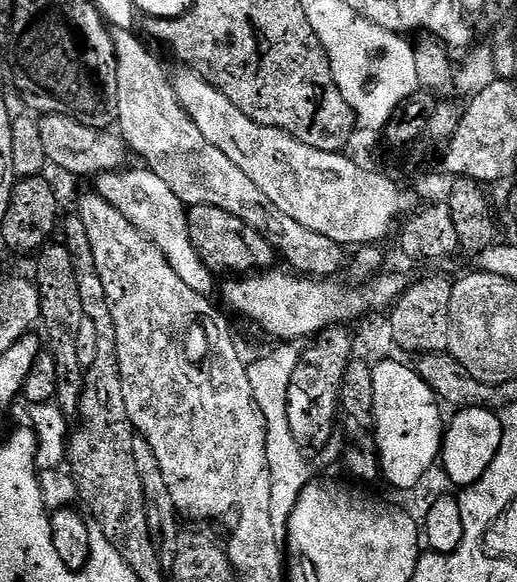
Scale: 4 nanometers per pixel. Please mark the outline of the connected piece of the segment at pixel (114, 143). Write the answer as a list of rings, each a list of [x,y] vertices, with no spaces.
[[[44,114],[39,120],[39,135],[43,138],[46,162],[50,166],[58,165],[63,172],[74,173],[77,177],[92,178],[99,173],[120,170],[128,162],[125,160],[131,157],[124,137],[113,131],[92,129],[67,115]]]

